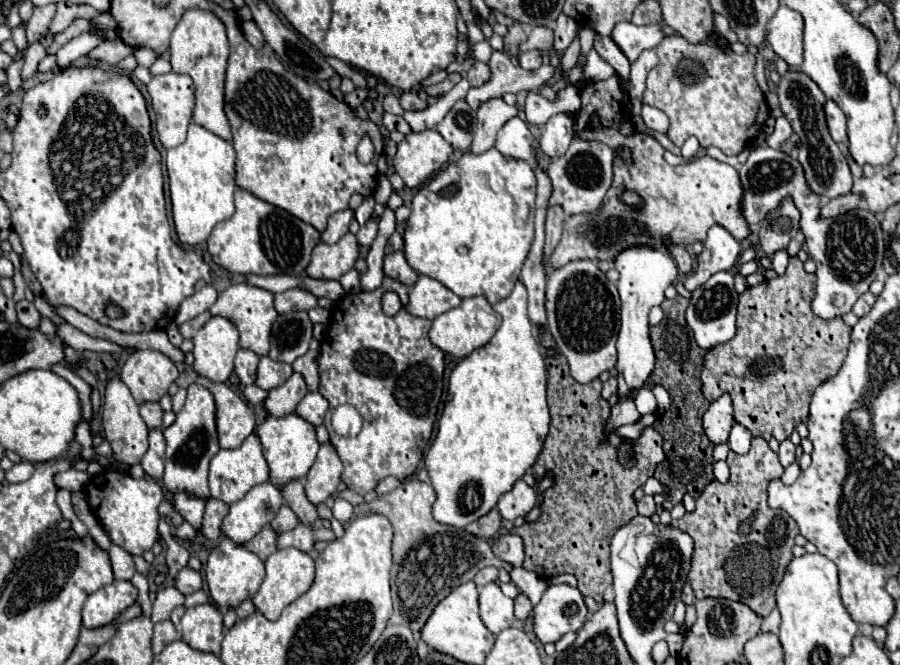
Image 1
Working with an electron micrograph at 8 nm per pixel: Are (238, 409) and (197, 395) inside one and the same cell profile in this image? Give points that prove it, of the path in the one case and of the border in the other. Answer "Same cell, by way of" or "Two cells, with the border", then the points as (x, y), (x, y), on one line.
Two cells, with the border (196, 383), (205, 386), (214, 395), (214, 400), (217, 408), (215, 423), (217, 424), (217, 437), (221, 449)

